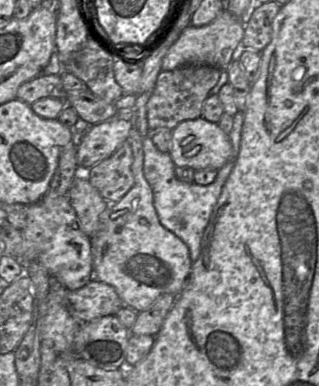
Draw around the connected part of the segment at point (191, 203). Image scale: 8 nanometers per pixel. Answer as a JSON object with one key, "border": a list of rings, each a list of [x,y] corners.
{"border":[[[145,92],[136,95],[136,104],[133,108],[133,126],[137,128],[143,140],[143,174],[149,183],[153,192],[154,207],[160,224],[167,230],[179,237],[189,248],[190,259],[194,263],[201,251],[201,241],[204,230],[209,223],[213,209],[222,192],[222,188],[230,175],[239,151],[241,142],[242,126],[244,121],[244,112],[237,111],[233,116],[233,126],[229,133],[229,139],[232,145],[232,152],[228,162],[218,170],[216,179],[209,185],[199,185],[196,183],[181,182],[175,175],[175,165],[168,152],[164,153],[157,149],[152,141],[152,133],[149,130],[146,117],[146,104],[151,92]]]}

